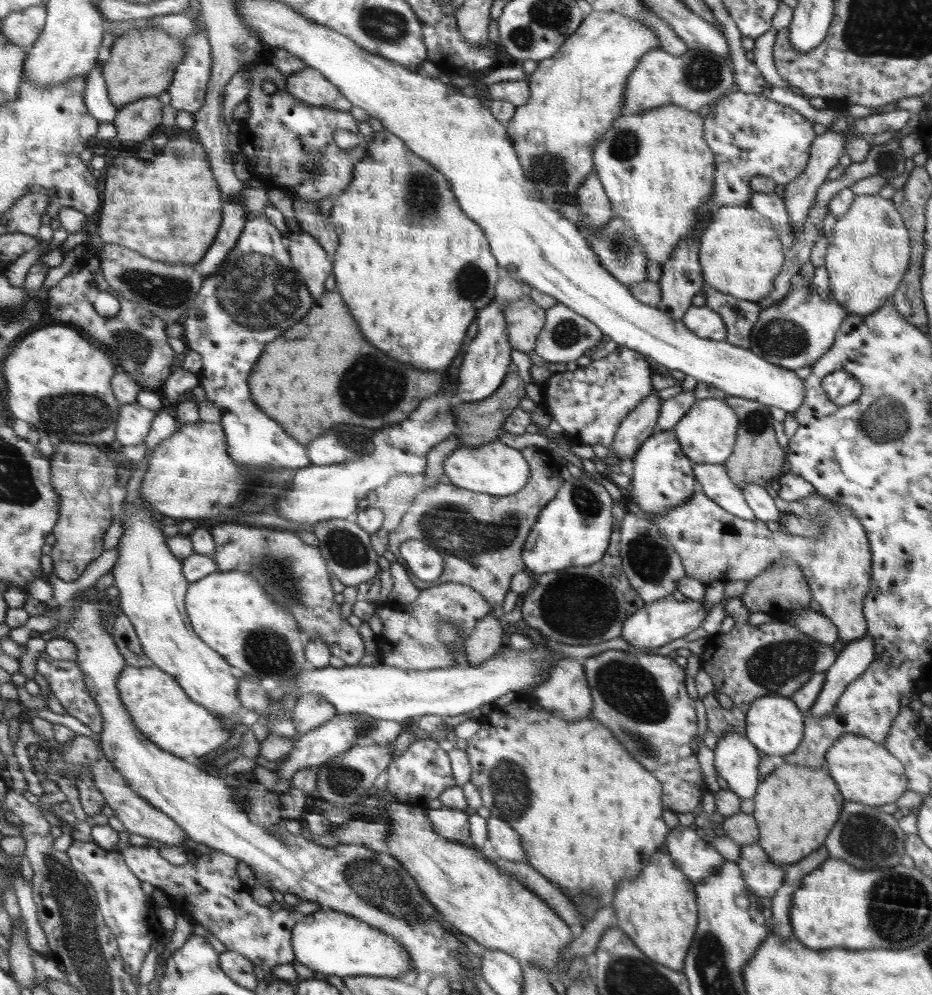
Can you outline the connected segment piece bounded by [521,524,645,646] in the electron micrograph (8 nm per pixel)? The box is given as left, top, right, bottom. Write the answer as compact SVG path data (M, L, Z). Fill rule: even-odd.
M618 524L618 530L614 530L612 534L610 546L600 560L602 564L598 562L591 564L590 568L576 568L574 570L576 578L572 578L572 568L566 568L566 572L540 574L534 578L532 592L526 596L521 606L521 620L526 622L527 628L536 629L547 637L548 642L558 642L568 646L590 646L590 644L594 646L621 637L625 621L644 607L645 601L642 600L637 589L629 583L629 577L626 576L624 565L621 563L620 526L621 524Z

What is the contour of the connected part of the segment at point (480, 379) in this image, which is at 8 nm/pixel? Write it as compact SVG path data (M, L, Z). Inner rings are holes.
M495 299L492 304L481 308L481 311L478 312L477 333L470 342L460 367L455 401L470 403L484 400L497 391L504 382L508 366L512 362L512 358L510 358L512 348L510 348L511 344L508 344L508 323L504 315L504 308L506 308L505 304L501 304L501 300Z

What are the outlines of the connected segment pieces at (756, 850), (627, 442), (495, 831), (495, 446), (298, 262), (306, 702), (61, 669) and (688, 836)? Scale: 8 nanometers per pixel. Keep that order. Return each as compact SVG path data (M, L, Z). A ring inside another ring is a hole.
M757 843L741 845L740 856L737 863L744 873L746 884L749 885L749 888L759 897L773 897L776 892L780 890L785 880L786 867L774 864L773 861L770 860L770 857L767 856L765 849Z
M651 392L624 418L617 430L611 451L621 459L632 459L642 443L656 431L660 419L662 401Z
M491 816L487 818L488 846L490 852L511 861L527 862L527 854L521 847L520 835L507 822Z
M500 440L482 446L459 446L443 462L443 469L453 485L475 493L494 496L513 495L529 482L532 469L524 454Z
M298 228L298 233L291 232L287 240L290 255L297 271L309 286L313 300L324 295L324 282L332 270L328 254L310 233Z
M304 695L300 697L294 711L292 719L296 723L298 738L310 732L313 728L322 726L328 722L338 712L320 695Z
M47 651L40 656L37 672L43 675L64 709L98 734L104 730L104 713L86 686L78 661L56 660Z
M676 826L666 837L666 852L694 884L717 872L725 857L712 844L701 839L695 828Z

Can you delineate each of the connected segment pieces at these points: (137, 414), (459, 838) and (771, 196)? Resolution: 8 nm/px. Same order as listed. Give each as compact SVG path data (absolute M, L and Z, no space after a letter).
M126 404L121 408L117 440L126 446L146 443L153 428L158 412L144 408L142 404Z
M442 806L439 809L426 807L426 817L432 823L434 833L452 841L468 843L470 840L469 816L463 810Z
M774 191L769 193L753 193L748 205L756 209L762 216L768 218L774 228L781 234L791 234L793 228L788 224L788 212L786 206Z

